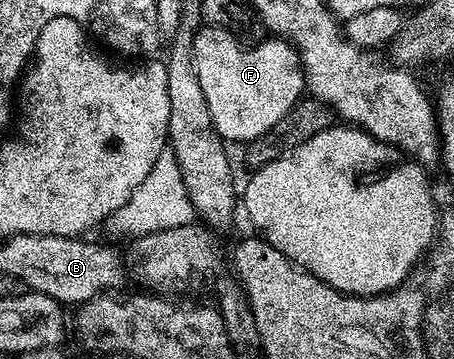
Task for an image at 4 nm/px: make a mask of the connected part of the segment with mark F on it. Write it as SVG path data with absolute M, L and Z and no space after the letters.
M205 24L197 29L192 54L210 107L214 127L225 142L249 143L265 135L305 96L304 65L290 41L275 35L257 45L243 45L231 29Z

